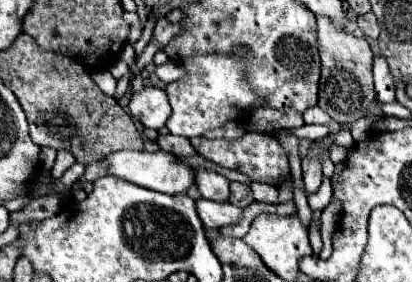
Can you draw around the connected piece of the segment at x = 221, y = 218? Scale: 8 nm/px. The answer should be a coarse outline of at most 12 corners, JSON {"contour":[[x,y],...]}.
{"contour":[[196,202],[206,228],[238,224],[244,210],[230,202]]}

